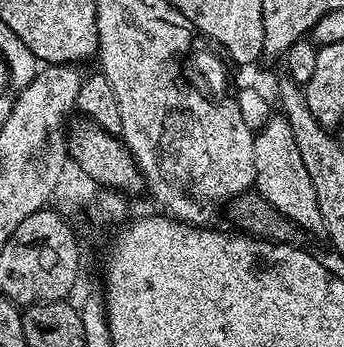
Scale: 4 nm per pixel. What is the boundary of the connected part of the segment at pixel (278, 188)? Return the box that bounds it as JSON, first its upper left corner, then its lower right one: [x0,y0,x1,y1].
[253,113,324,236]

